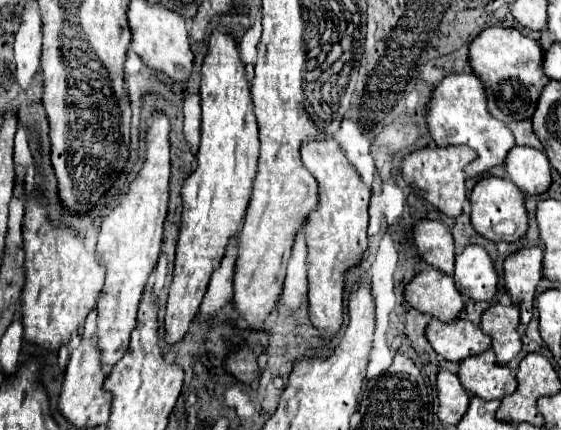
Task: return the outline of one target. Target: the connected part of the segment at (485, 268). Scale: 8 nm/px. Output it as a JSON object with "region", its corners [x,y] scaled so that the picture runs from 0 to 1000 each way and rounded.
{"region":[[[832,570],[811,602],[811,663],[847,700],[872,700],[886,681],[882,607],[857,570]]]}

